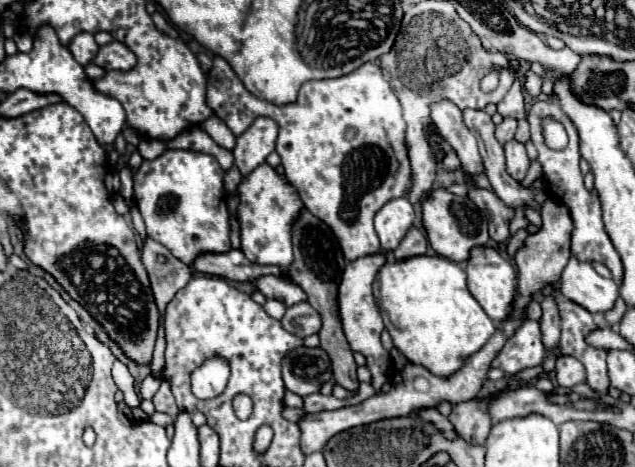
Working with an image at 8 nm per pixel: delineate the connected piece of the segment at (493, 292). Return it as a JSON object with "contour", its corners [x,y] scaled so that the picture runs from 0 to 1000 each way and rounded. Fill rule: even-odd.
{"contour":[[[748,529],[748,533],[742,533],[742,546],[735,555],[735,576],[732,580],[735,580],[739,627],[751,640],[751,649],[761,657],[761,666],[780,692],[795,687],[802,666],[805,666],[805,645],[814,632],[814,623],[811,623],[811,610],[814,610],[811,593],[814,589],[811,589],[808,567],[780,529]]]}

